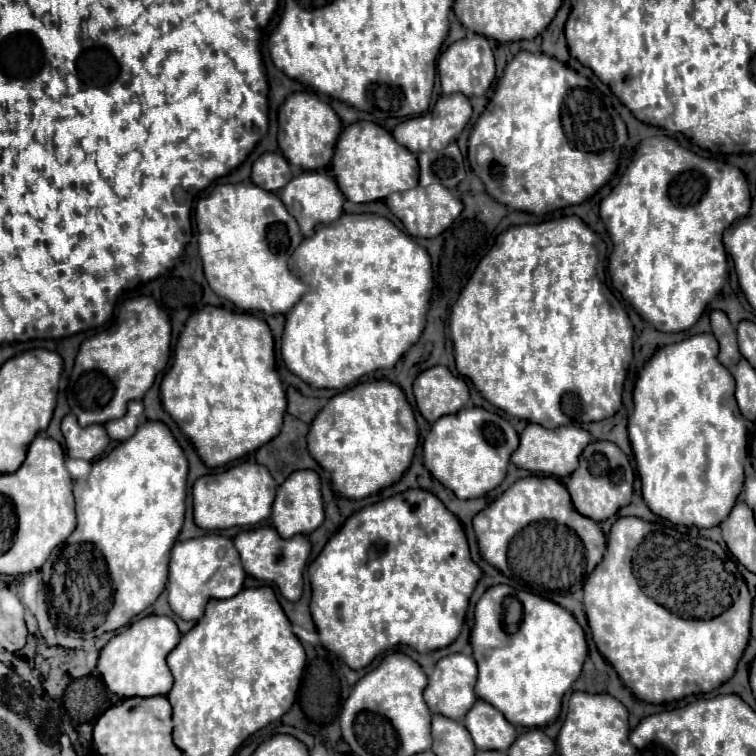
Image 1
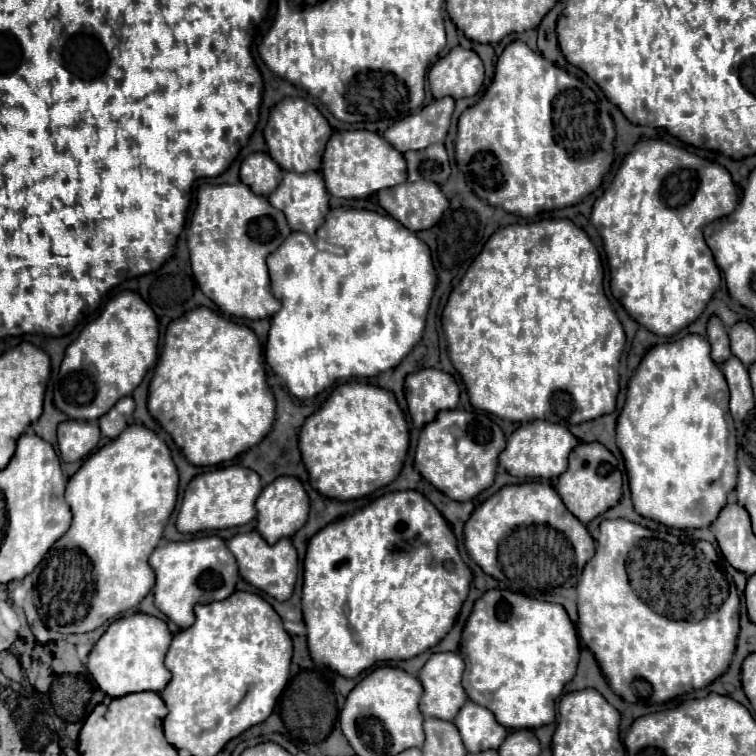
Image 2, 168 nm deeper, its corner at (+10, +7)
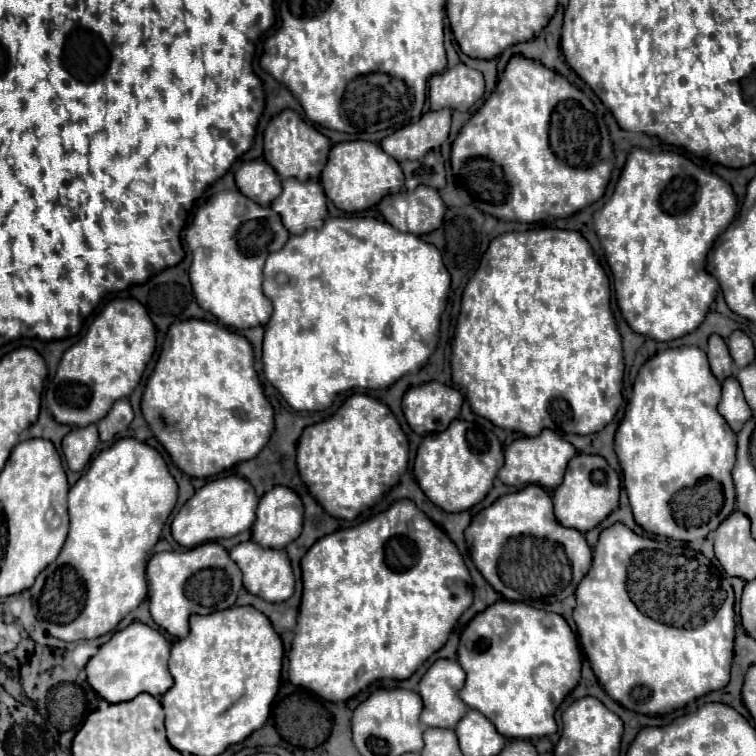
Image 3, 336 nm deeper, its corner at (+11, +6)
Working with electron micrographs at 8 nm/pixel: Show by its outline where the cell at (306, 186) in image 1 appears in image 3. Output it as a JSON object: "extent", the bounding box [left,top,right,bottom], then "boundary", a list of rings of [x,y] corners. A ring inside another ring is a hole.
{"extent":[271,178,327,234],"boundary":[[[285,178],[283,180],[283,192],[277,196],[277,200],[271,202],[271,208],[281,216],[285,228],[291,234],[301,234],[309,228],[321,228],[323,220],[327,218],[327,198],[319,184],[319,180],[297,180],[297,178]]]}

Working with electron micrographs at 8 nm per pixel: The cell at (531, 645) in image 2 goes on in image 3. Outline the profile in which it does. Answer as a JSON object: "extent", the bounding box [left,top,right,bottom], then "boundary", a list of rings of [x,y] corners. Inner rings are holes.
{"extent":[459,600,581,740],"boundary":[[[497,600],[495,604],[487,606],[483,612],[479,612],[463,630],[461,634],[461,642],[459,642],[459,664],[467,674],[465,686],[461,688],[461,700],[465,700],[467,706],[479,710],[483,716],[489,716],[489,720],[493,720],[497,732],[501,732],[505,738],[521,738],[521,740],[531,740],[531,738],[541,738],[547,734],[557,732],[557,724],[555,724],[555,710],[557,706],[563,702],[563,698],[577,686],[579,678],[581,678],[581,652],[579,652],[579,644],[577,638],[573,634],[573,630],[569,628],[569,624],[565,622],[563,616],[555,614],[555,612],[545,612],[545,610],[537,610],[525,602],[511,602],[511,600]]]}

